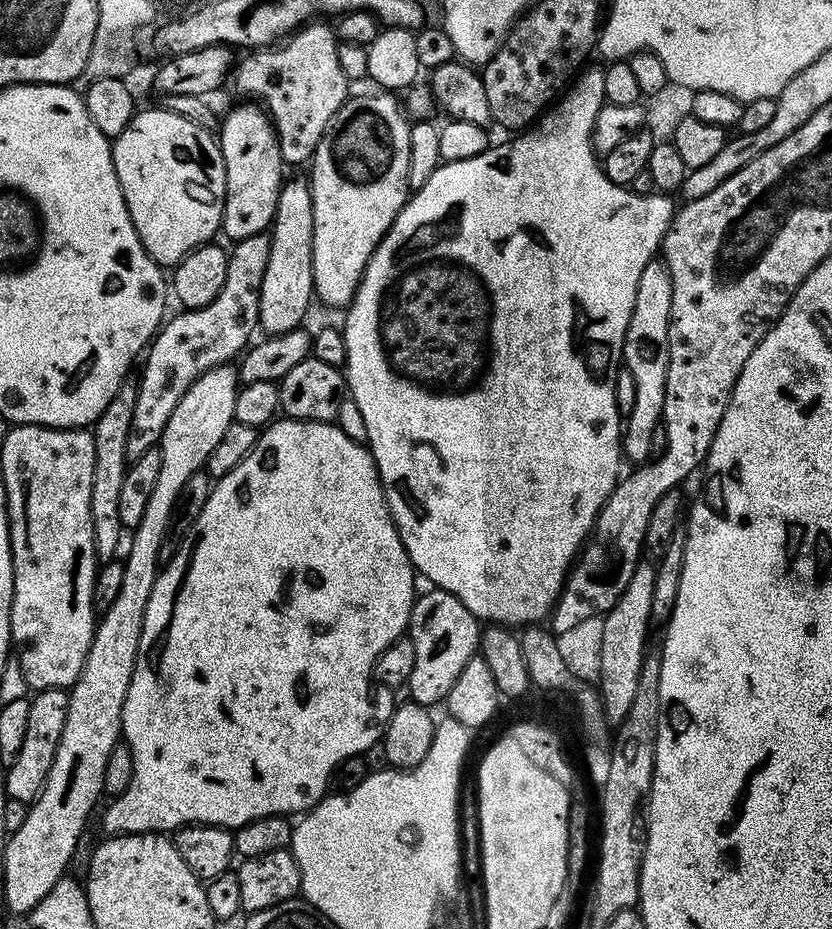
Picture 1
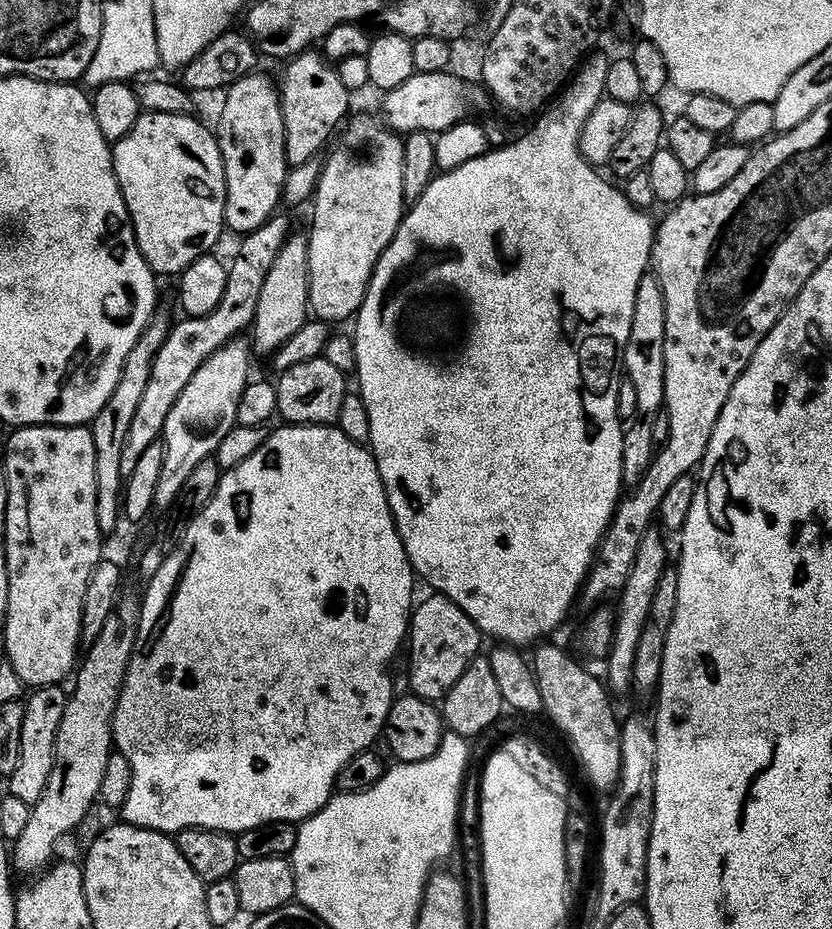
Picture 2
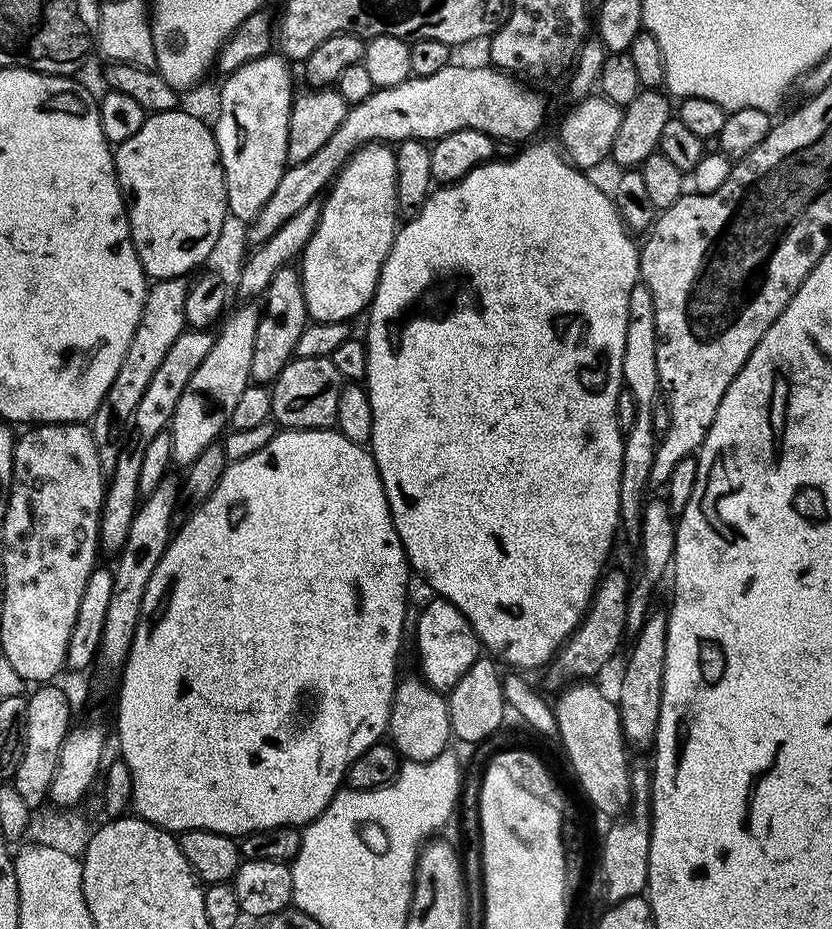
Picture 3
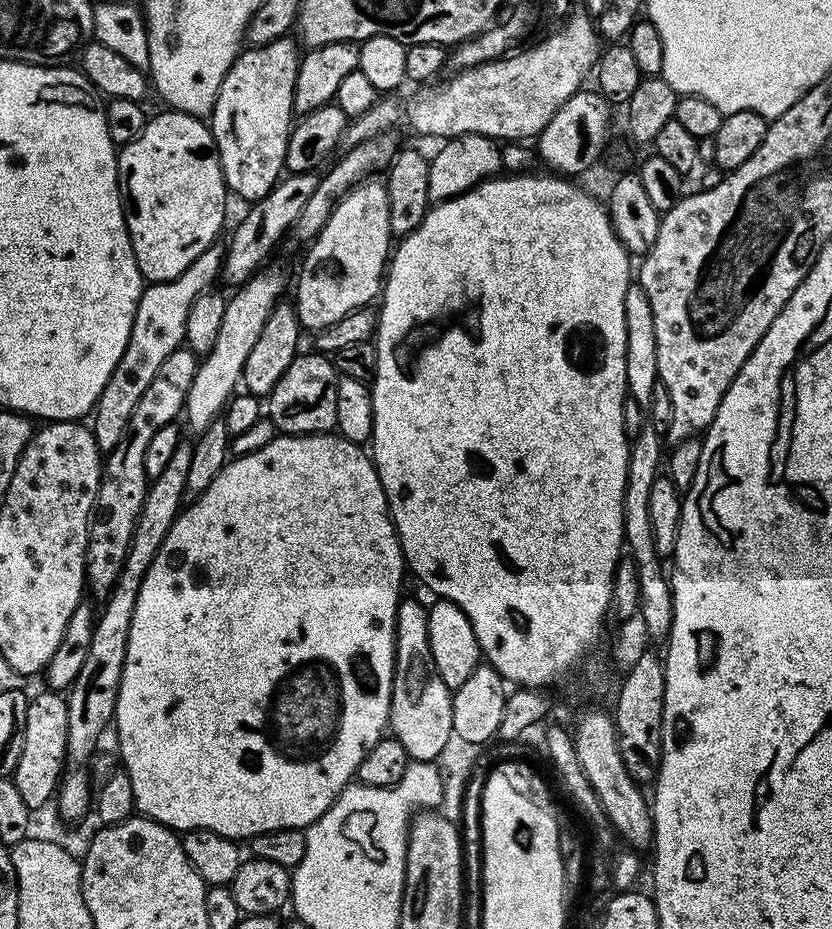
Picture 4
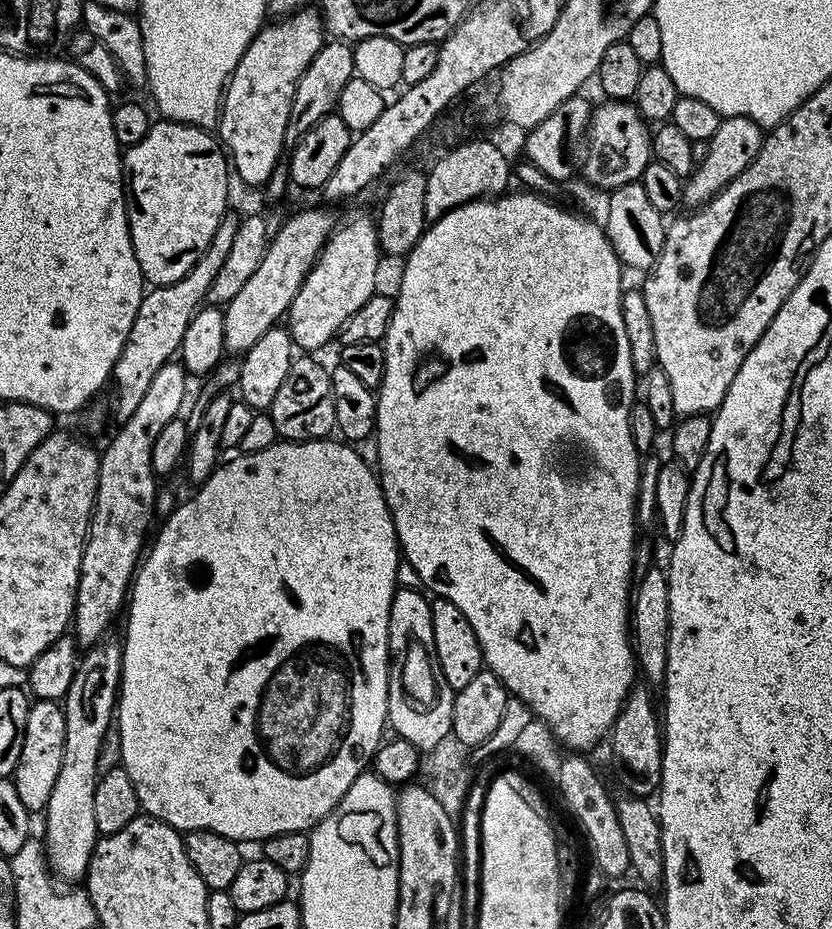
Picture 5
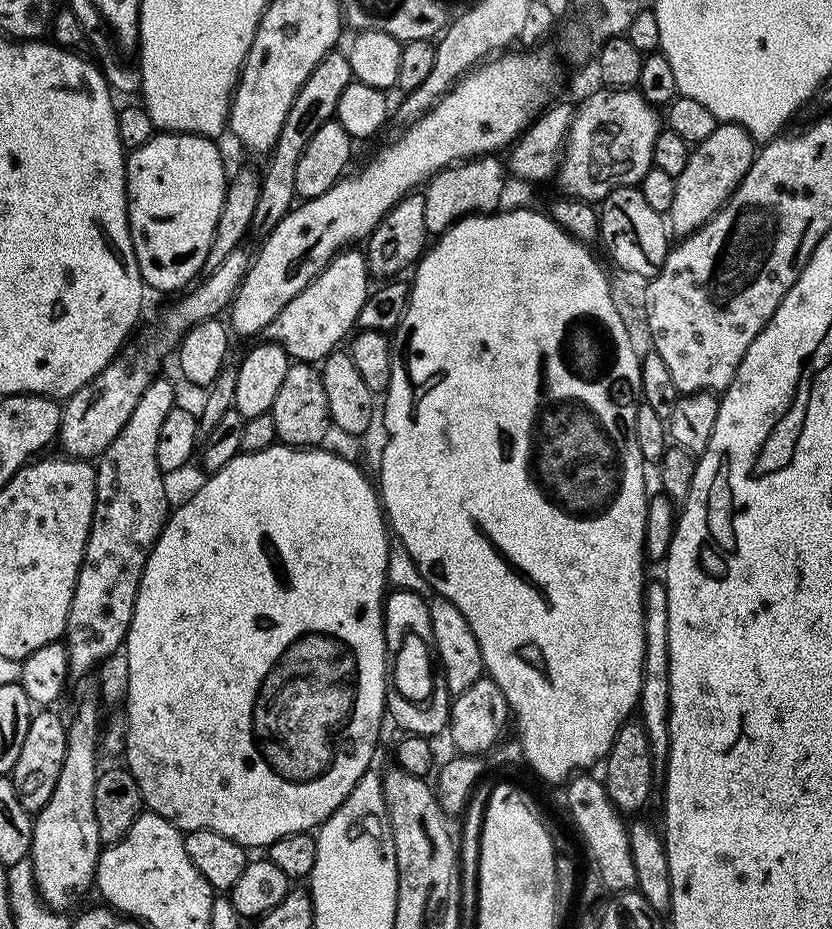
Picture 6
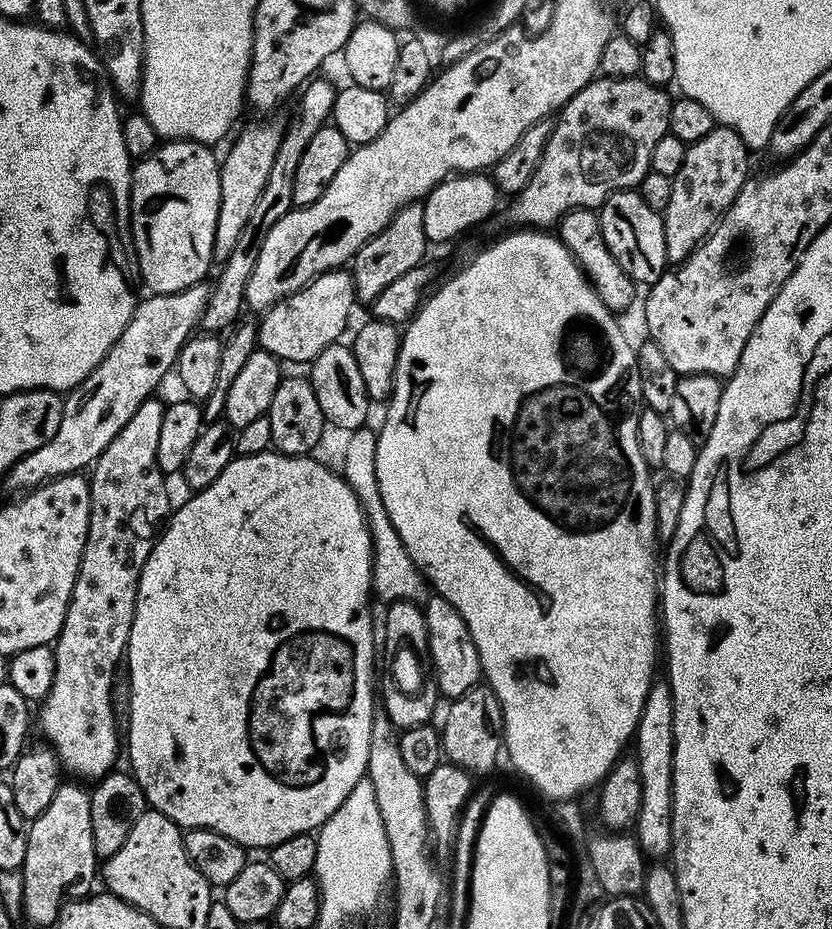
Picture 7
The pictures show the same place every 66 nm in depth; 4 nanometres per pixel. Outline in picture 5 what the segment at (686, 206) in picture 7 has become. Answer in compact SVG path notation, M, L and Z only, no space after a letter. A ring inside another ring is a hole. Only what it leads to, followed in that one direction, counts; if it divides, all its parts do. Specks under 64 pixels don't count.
M726 116L723 117L714 130L714 138L706 141L705 150L699 157L696 169L692 175L684 180L684 204L689 209L695 210L706 205L720 193L738 174L742 174L754 162L758 150L764 144L765 129L760 128L749 116Z

